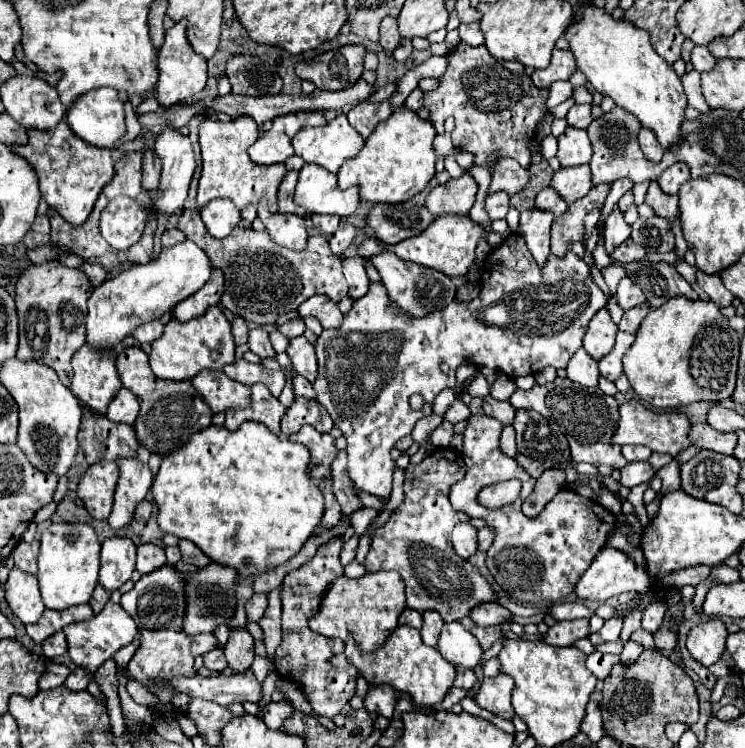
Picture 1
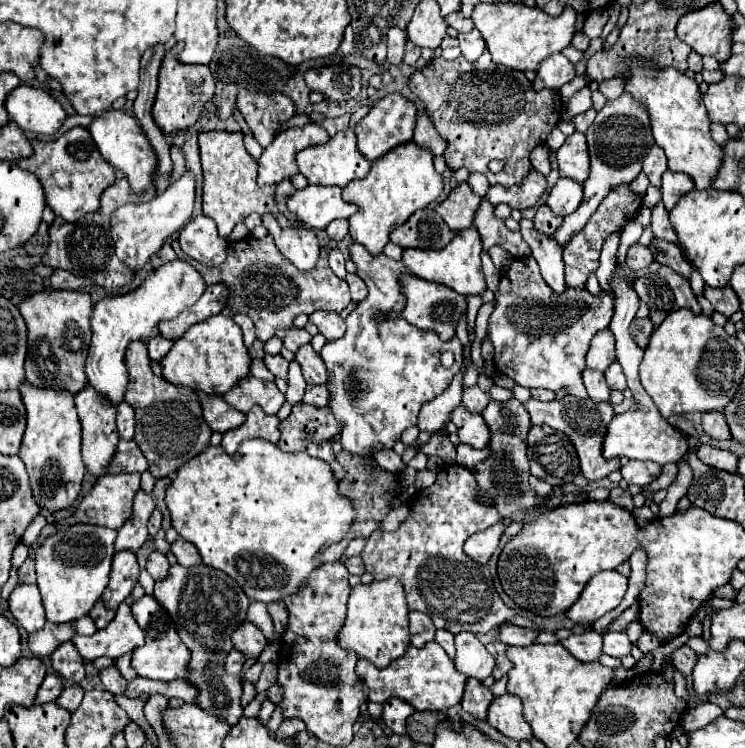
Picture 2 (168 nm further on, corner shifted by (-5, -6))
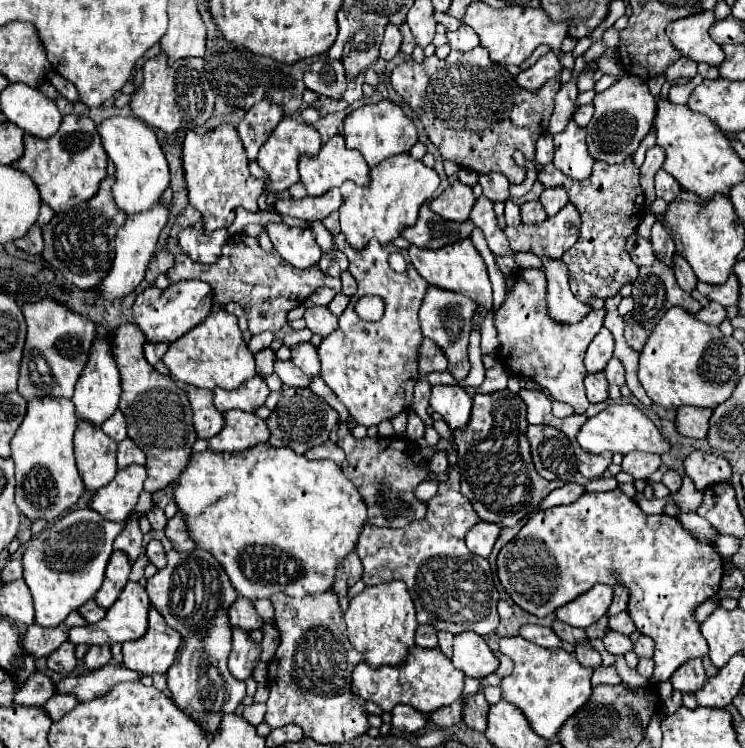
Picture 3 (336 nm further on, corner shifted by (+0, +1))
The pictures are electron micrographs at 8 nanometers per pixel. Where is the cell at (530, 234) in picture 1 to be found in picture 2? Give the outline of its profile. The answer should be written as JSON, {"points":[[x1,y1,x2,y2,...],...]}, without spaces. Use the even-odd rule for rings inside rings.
{"points":[[521,219,521,235,531,247,531,255,535,257,541,275,545,283,555,291,563,293,565,291,565,277,563,277,563,261,561,261,561,245,553,241,549,235,537,231,533,227,533,221]]}

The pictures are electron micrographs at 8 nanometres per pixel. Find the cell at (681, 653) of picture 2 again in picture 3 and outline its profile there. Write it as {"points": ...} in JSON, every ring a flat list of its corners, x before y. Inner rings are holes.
{"points":[[688,660,688,664,680,666,680,670,676,670,672,674,670,682,680,692,698,692,698,690,702,690,704,684,706,684,706,674,704,674,702,660]]}

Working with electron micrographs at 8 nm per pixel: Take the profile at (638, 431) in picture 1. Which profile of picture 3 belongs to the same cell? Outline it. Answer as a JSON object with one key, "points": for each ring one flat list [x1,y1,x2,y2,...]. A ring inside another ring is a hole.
{"points":[[614,404,602,410,600,414,588,418,578,432,578,444,590,454,602,454,606,450,620,452,620,454,628,454,632,450,664,454,666,450,670,450,670,444,662,438,662,434,652,424,652,420,644,416,634,404]]}

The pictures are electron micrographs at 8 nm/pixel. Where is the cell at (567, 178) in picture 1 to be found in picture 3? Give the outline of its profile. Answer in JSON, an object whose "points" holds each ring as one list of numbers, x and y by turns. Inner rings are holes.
{"points":[[544,188,544,192,540,194,540,202,546,214,554,216,568,204,568,194,564,192,564,188]]}

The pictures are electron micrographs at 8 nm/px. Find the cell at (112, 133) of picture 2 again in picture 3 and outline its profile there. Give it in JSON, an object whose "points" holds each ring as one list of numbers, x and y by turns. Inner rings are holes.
{"points":[[114,116,114,118,104,120,98,132,102,136,102,144,108,158,116,166,116,182,112,186,116,206,126,216,132,216,132,214,138,214,156,206,164,190,170,186,170,170,152,128,132,116,128,116,128,120,122,116]]}

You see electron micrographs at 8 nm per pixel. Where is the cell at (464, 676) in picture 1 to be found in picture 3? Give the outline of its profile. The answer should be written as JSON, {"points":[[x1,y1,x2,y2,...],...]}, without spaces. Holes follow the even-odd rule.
{"points":[[476,692,474,696,464,698,466,700,466,710,464,710,464,722,470,730,484,732,486,730,486,716,488,716,488,702,482,692]]}

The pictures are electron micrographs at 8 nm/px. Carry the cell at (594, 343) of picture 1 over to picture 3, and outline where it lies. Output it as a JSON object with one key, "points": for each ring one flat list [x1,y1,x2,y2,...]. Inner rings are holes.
{"points":[[602,328,602,332,590,342,590,346,586,350,584,364,586,364,588,374,602,372,606,368,608,360,612,358,612,352,614,352,614,338,612,338,610,330]]}

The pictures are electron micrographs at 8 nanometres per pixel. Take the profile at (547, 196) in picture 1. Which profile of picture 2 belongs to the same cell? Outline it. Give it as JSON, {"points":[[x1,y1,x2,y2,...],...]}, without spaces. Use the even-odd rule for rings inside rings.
{"points":[[541,205,535,219,533,219,533,223,535,223,535,229,539,229,547,235,553,235,553,231,557,231,557,227,561,227,563,217,555,215,547,205]]}

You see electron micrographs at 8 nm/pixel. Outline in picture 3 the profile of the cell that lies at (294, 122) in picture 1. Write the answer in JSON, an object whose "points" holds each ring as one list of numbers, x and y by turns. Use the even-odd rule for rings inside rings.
{"points":[[282,118,280,124,270,134,270,138,266,140,266,144,260,148,260,154,256,160,270,176,270,192,282,192,282,190,288,190,292,184,300,182,298,160,302,156,314,158,320,152,320,146,322,146,320,134,310,124,304,124,304,122,294,120,294,118]]}

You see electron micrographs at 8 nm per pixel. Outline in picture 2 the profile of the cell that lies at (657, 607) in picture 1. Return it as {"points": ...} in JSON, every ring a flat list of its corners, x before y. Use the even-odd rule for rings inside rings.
{"points":[[643,631,643,635,641,635,641,637,639,637,639,641,637,641,637,647,639,647,643,653,655,651,659,645,661,645,659,637,657,637,657,635,653,635,651,631]]}

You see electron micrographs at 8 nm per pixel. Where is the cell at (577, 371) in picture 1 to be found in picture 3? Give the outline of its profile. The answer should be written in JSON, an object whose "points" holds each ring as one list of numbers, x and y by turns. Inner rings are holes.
{"points":[[596,372,596,374,588,374,586,380,586,394,588,394,588,400,592,404,596,402,604,402,608,398,608,380,604,376,604,372]]}

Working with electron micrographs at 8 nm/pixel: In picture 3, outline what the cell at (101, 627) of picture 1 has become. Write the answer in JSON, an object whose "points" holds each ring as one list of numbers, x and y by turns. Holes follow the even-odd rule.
{"points":[[128,582,124,586,124,590,120,592,116,604,112,604,106,610,106,616,96,622,96,624,88,624,82,628,72,628,70,632,70,642,72,644,114,644,114,642,128,642,128,640,138,640,144,636,146,628,148,628,148,610,150,610,150,600,146,594,146,588,140,586,138,582]]}

